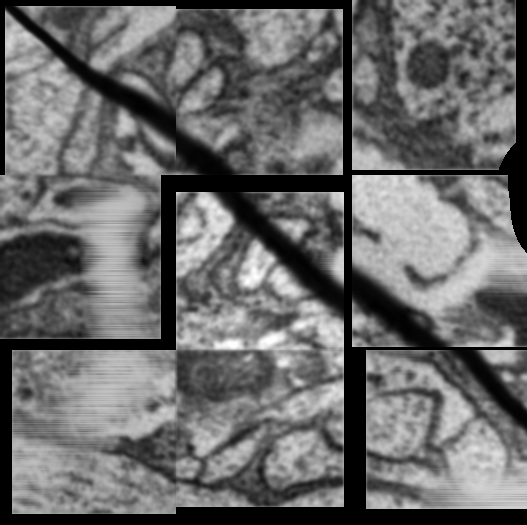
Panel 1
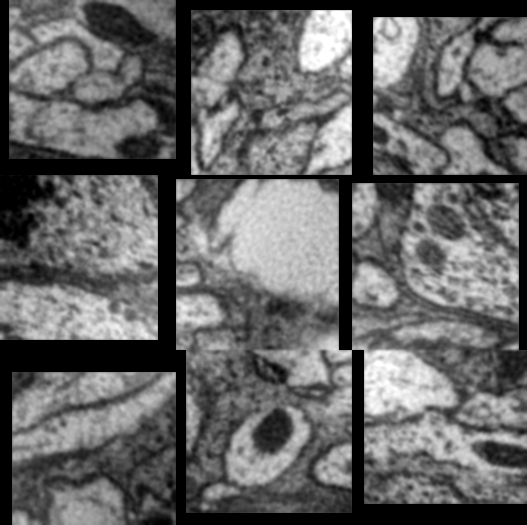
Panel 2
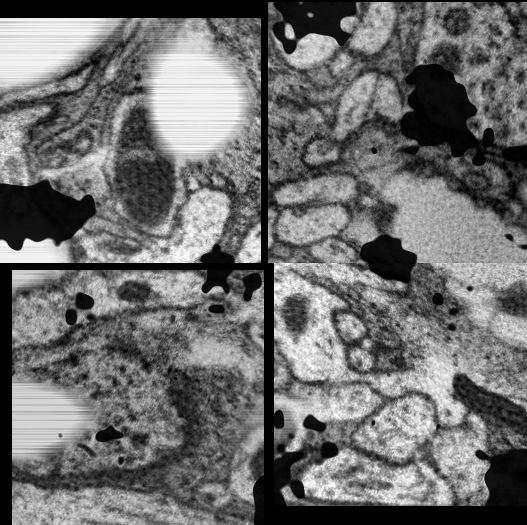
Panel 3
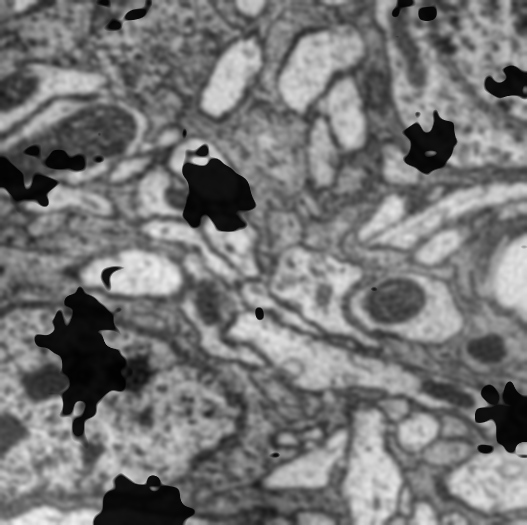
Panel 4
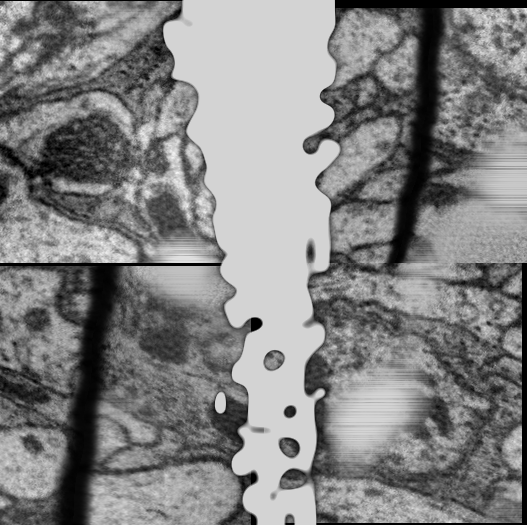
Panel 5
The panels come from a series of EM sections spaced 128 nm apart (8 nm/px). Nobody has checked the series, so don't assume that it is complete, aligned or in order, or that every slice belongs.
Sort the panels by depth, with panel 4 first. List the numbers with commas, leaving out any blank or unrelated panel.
4, 5, 2, 3, 1

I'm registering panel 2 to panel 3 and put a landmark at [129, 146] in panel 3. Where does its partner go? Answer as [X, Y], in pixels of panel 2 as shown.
[144, 521]

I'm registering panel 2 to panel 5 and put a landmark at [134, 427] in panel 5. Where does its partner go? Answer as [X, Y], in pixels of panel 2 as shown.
[103, 52]

